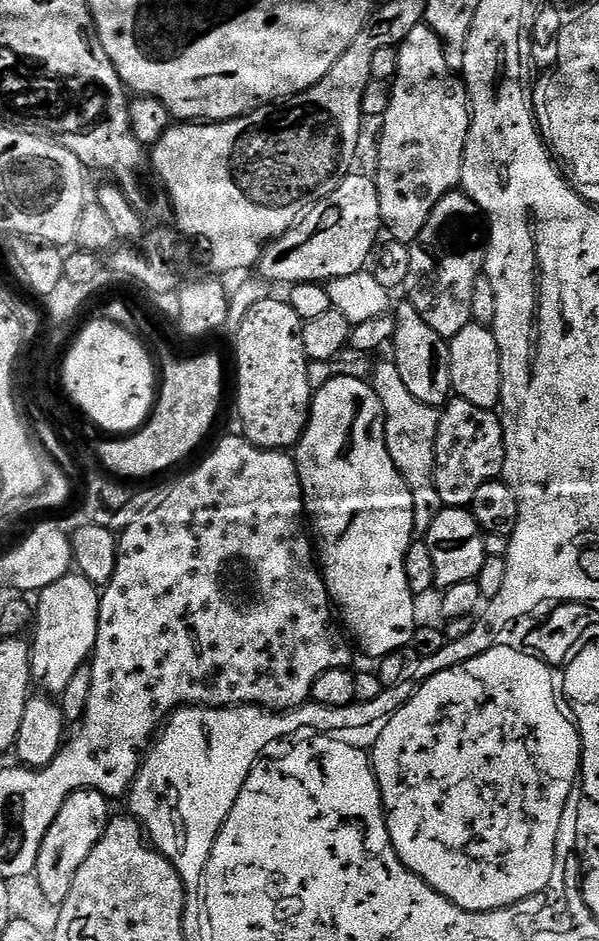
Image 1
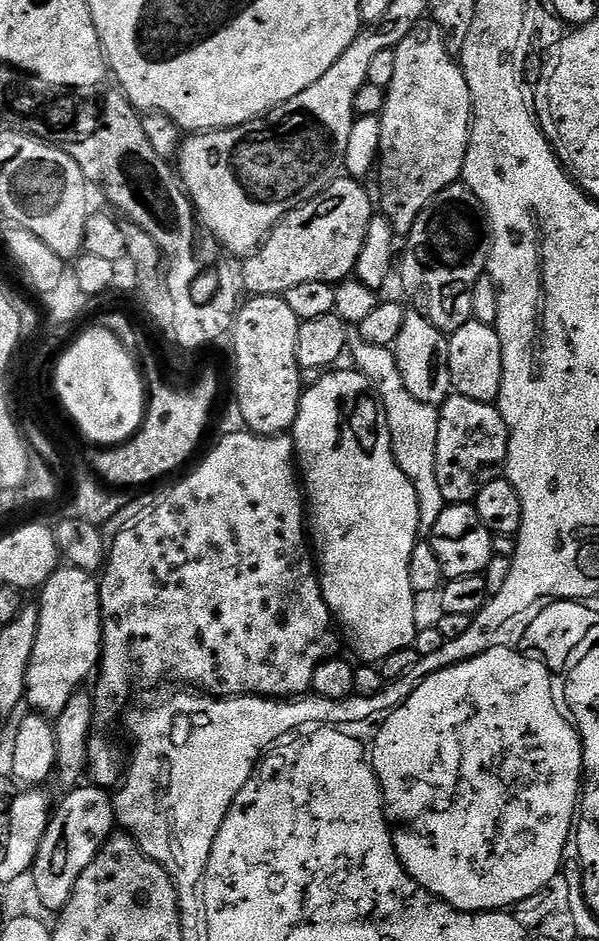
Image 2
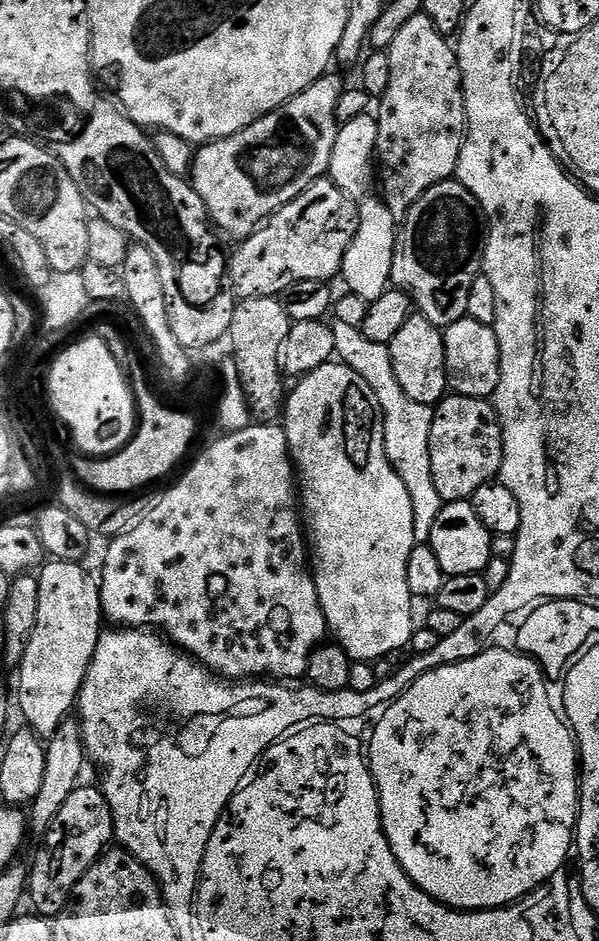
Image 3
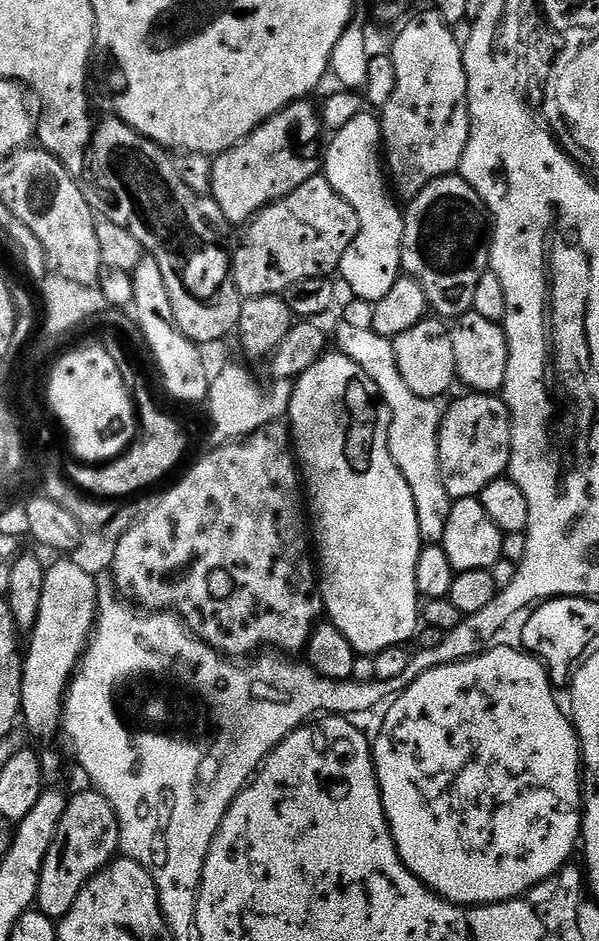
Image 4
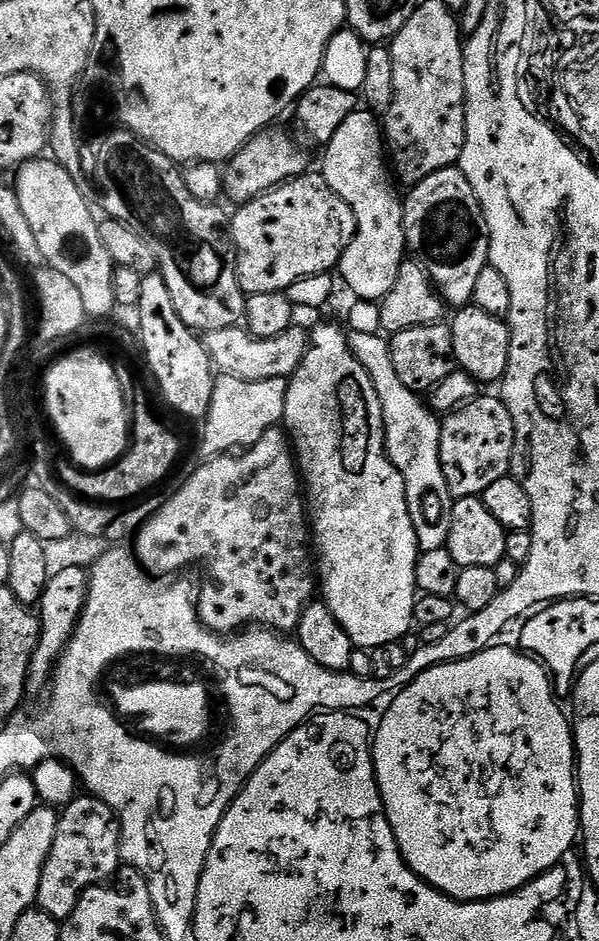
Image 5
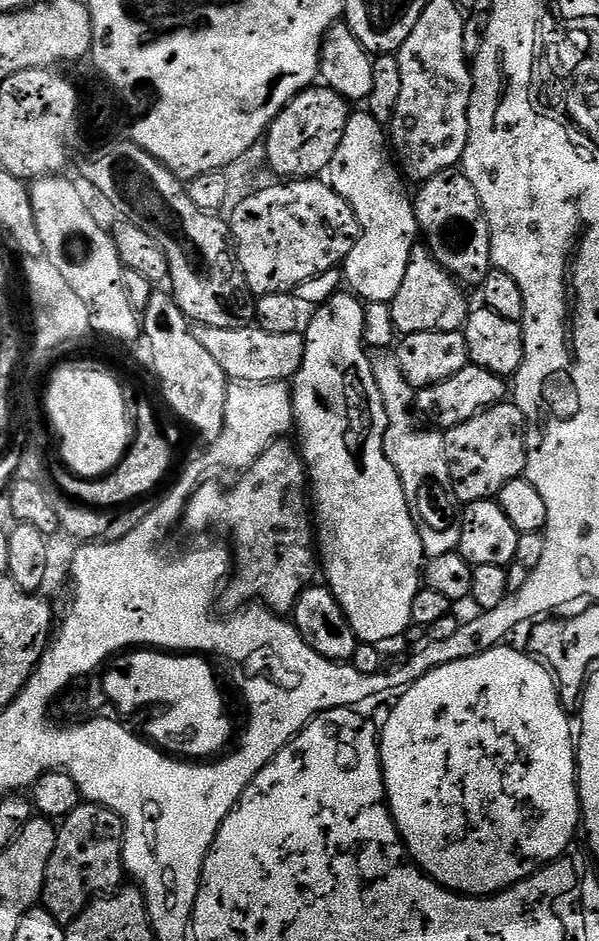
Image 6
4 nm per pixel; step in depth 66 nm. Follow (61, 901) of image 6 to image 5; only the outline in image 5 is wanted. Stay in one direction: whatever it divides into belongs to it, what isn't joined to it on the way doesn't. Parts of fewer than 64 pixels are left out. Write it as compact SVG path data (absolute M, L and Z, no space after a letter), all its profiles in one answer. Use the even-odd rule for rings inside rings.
M77 795L60 812L58 834L54 834L54 846L50 846L42 882L38 882L35 907L63 922L76 909L86 890L109 883L121 867L120 819L115 810L94 795Z

